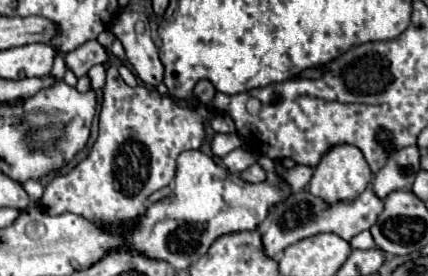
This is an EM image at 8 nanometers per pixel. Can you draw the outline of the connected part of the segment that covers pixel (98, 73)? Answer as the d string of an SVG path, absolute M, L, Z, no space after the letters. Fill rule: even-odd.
M103 65L93 66L87 73L91 79L91 88L94 90L102 89L105 85L105 69Z

